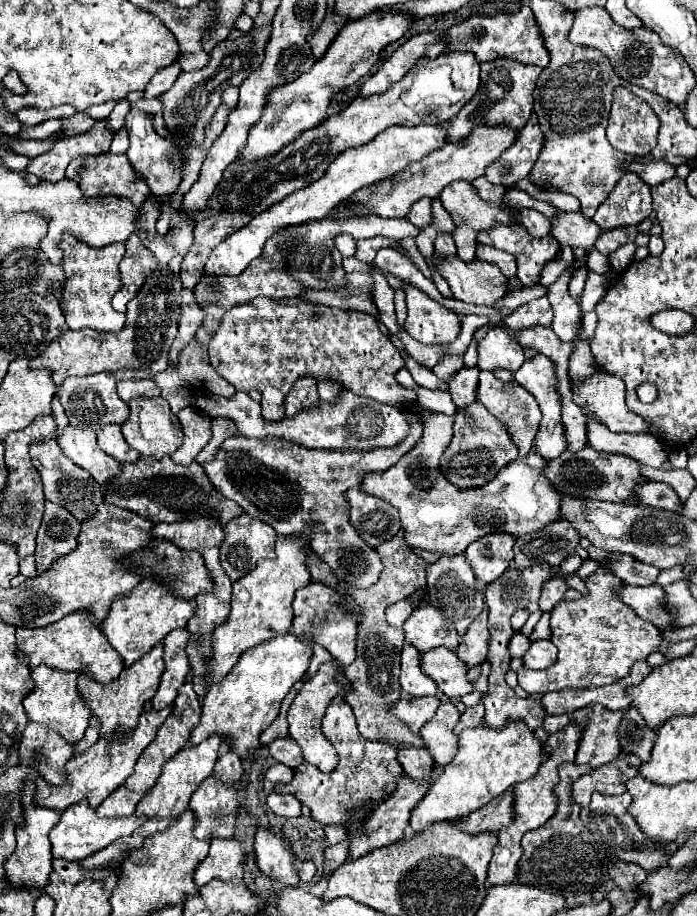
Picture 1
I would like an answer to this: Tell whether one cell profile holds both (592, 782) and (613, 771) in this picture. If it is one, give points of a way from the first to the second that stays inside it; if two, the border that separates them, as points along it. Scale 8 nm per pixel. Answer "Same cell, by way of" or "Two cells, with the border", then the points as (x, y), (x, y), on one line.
Same cell, by way of (602, 778)

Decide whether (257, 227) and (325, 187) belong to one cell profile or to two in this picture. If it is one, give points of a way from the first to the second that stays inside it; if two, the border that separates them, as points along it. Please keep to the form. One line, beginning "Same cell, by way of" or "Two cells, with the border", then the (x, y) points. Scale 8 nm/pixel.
Same cell, by way of (290, 218)

